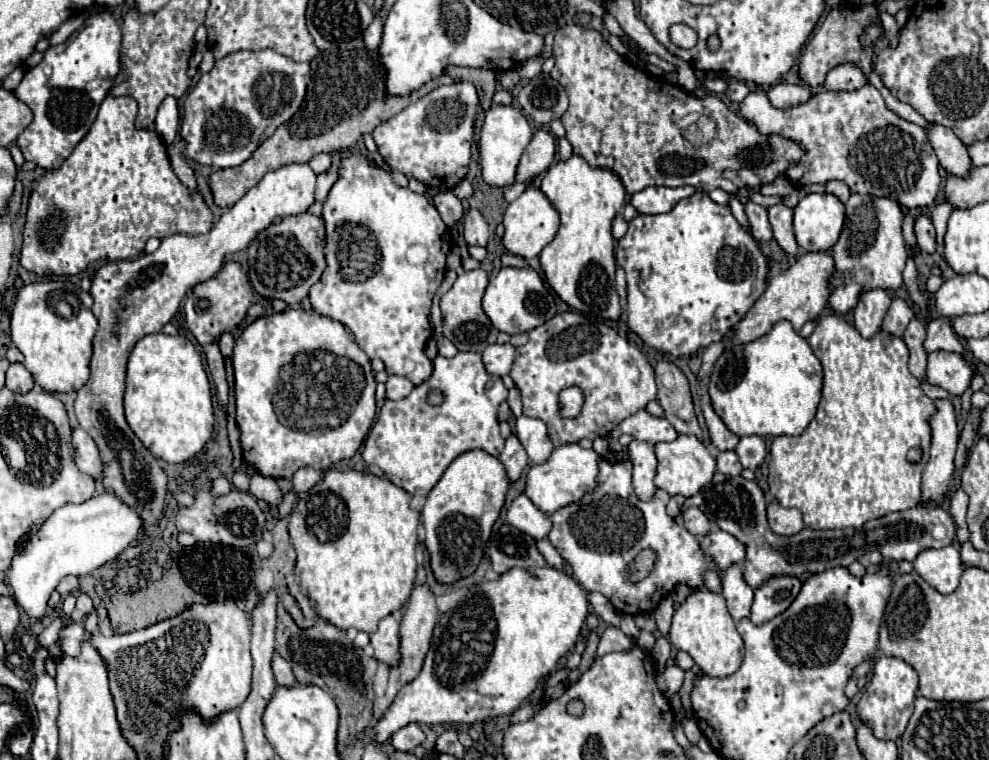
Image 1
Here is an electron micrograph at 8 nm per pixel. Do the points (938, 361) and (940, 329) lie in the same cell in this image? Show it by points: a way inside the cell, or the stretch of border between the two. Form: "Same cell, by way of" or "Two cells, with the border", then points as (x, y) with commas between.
Two cells, with the border (928, 353), (936, 352), (939, 350), (946, 350), (958, 352), (959, 354), (969, 356)

